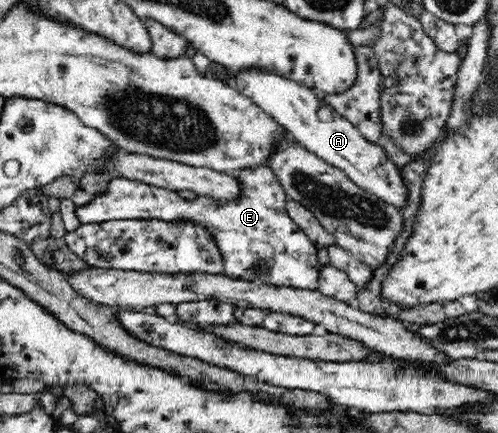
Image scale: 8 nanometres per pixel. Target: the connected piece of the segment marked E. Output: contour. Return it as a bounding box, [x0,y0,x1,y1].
[76,165,322,290]

